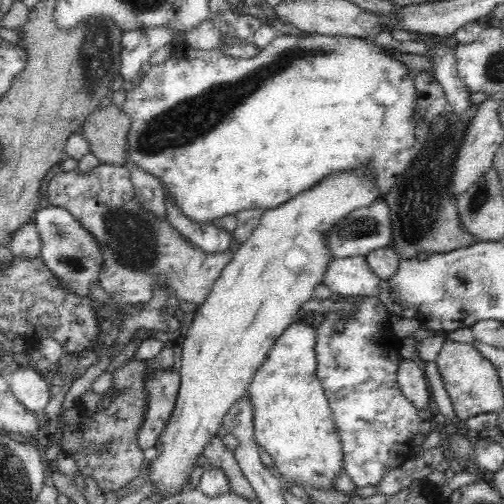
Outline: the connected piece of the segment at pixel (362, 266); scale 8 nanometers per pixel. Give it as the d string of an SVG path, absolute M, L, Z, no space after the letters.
M366 256L336 258L328 263L323 283L333 292L334 298L345 299L351 296L376 296L380 294L380 279L370 270Z

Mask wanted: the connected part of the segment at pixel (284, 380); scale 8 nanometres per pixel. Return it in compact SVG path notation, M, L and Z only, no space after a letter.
M294 322L275 340L266 360L256 372L246 395L252 405L252 421L254 421L254 437L260 448L270 454L275 470L284 476L285 483L294 486L311 486L318 490L334 487L334 478L343 471L342 445L334 426L332 411L329 407L325 390L317 376L316 331L311 325Z

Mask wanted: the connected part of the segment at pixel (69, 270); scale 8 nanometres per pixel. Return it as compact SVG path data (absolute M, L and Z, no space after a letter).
M58 206L38 209L33 220L42 242L40 257L48 270L54 273L54 277L66 289L82 297L90 296L90 283L99 282L102 264L100 247L94 236L90 235L66 209Z

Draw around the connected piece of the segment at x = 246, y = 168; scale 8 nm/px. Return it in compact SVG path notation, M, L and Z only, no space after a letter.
M308 33L306 36L281 35L252 58L232 58L220 50L198 50L186 47L184 54L174 52L167 61L150 67L144 78L134 83L132 92L127 92L123 112L130 116L131 128L126 141L126 168L137 166L146 173L154 175L166 185L170 199L176 207L188 216L195 224L210 224L214 219L248 208L262 208L263 211L276 208L300 192L310 190L314 184L324 180L330 174L350 171L350 168L368 166L368 172L376 178L379 192L386 194L398 182L398 176L412 165L431 134L431 124L417 124L416 87L406 64L392 57L394 49L385 49L374 43L373 37L326 36Z

